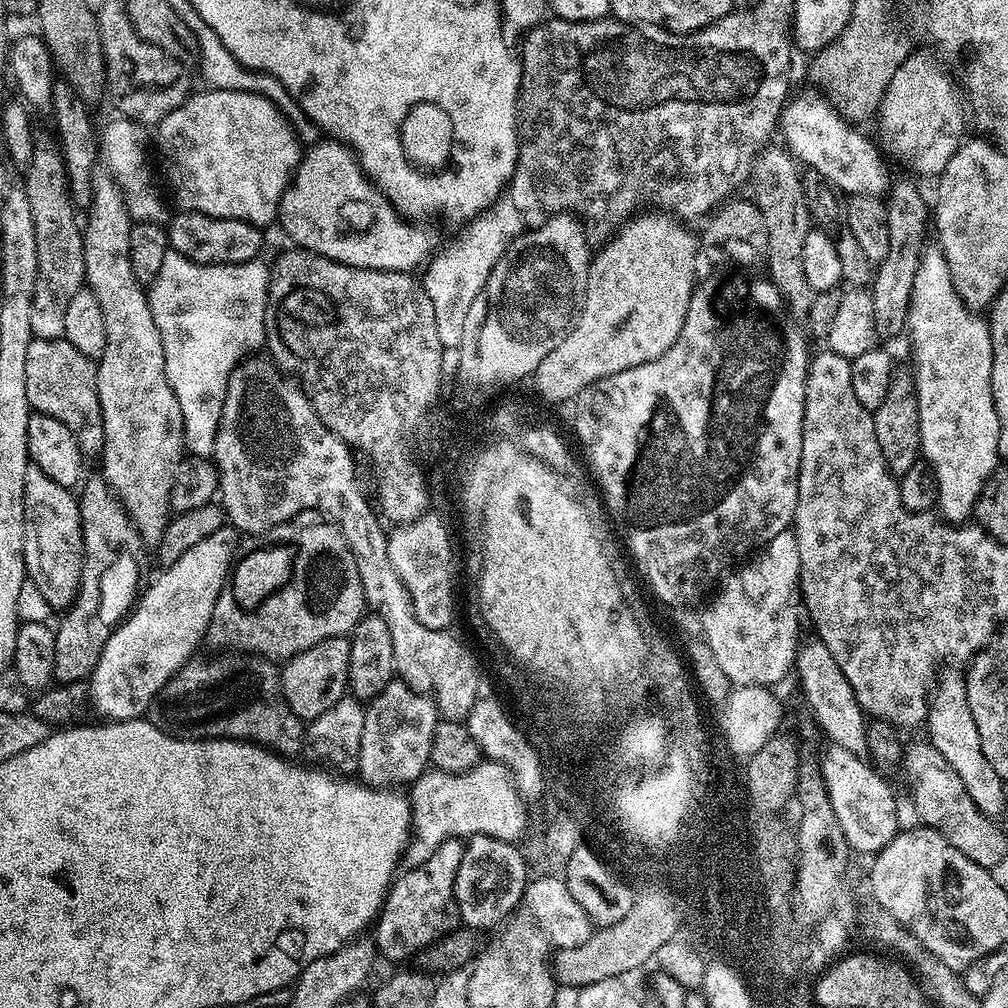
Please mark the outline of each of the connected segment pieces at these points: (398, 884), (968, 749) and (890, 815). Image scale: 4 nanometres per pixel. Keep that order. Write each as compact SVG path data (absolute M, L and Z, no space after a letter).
M457 838L442 842L426 862L417 868L408 868L393 879L380 914L374 921L377 953L388 960L406 960L435 943L440 937L461 927L459 908L454 894L454 878L462 862L465 841Z
M947 668L939 673L930 693L926 721L927 739L938 750L938 754L942 754L942 758L952 767L954 774L962 778L962 786L966 786L970 798L974 798L978 810L982 810L990 817L999 817L999 812L1004 808L1005 781L1000 779L994 766L990 766L990 762L986 762L982 754L982 738L978 738L974 714L970 714L970 702L964 685L965 675L961 671L959 673Z
M829 745L828 750L822 760L820 775L825 782L825 788L831 800L831 806L834 808L834 814L844 832L845 840L851 849L860 850L865 856L875 855L884 849L899 831L898 810L894 800L894 794L885 781L887 780L874 766L861 756L853 754L845 747Z

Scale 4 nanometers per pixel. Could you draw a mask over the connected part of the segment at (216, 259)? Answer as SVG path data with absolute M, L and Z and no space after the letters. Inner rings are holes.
M180 210L167 225L168 247L200 264L241 264L257 259L264 248L264 236L257 225L245 220L214 218L201 212ZM176 216L176 217L175 217ZM172 224L172 225L171 225Z

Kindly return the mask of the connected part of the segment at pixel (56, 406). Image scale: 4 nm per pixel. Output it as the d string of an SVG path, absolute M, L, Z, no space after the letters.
M34 338L30 342L30 350L26 350L26 398L30 402L33 413L58 418L58 422L62 422L62 426L71 430L81 453L88 458L99 457L104 450L104 423L96 385L96 366L97 361L76 350L65 338L58 340Z

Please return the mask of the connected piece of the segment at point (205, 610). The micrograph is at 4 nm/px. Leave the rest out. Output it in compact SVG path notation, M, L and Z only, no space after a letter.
M231 526L219 528L210 538L202 538L198 546L190 546L182 558L163 569L164 573L143 589L142 595L137 599L128 619L122 621L110 634L106 646L100 655L100 661L92 671L90 683L86 692L90 697L90 708L97 712L97 717L108 722L118 720L139 720L147 713L152 700L166 686L166 682L183 664L188 663L197 655L196 647L200 640L205 639L208 624L214 614L214 602L218 602L220 593L225 591L226 581L232 571L232 561L238 551L236 545L237 529Z

